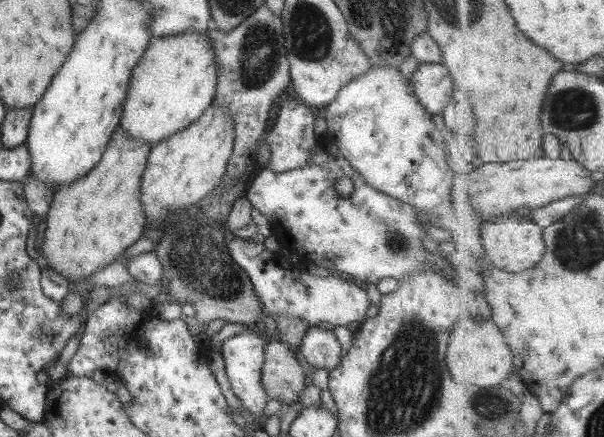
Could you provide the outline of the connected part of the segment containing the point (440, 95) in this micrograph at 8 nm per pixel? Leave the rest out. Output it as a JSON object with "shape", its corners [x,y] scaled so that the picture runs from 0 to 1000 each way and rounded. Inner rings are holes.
{"shape":[[[719,144],[694,146],[679,181],[679,197],[700,249],[722,272],[743,236],[750,208],[737,151]]]}

